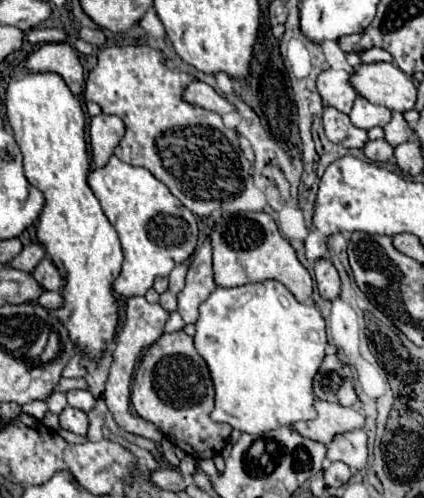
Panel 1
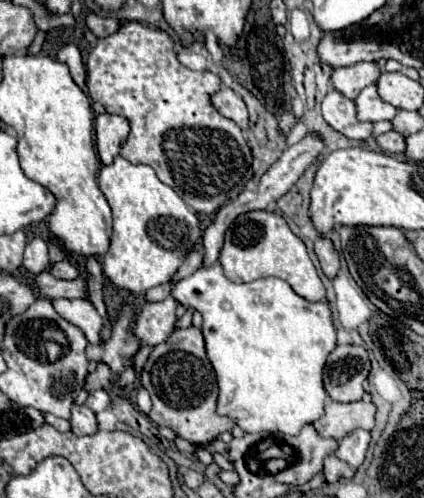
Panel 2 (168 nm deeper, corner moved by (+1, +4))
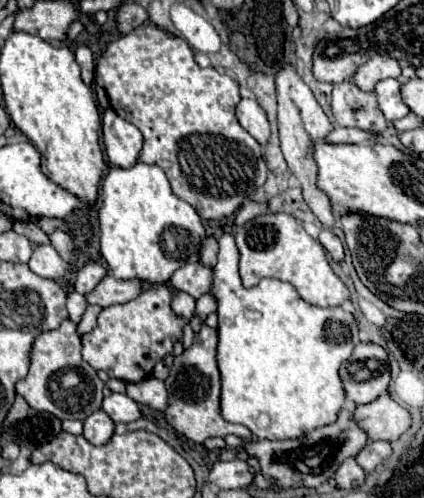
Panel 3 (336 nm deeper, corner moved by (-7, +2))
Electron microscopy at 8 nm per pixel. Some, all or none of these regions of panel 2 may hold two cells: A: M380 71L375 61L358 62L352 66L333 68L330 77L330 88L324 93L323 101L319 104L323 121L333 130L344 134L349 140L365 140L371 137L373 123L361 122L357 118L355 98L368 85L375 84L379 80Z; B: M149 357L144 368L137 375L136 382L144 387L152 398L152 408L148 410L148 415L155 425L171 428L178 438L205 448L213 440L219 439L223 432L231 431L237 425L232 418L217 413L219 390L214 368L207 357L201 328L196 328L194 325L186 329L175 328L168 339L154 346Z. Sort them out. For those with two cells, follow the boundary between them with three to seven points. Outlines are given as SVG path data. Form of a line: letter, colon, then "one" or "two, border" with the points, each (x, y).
A: two, border (330, 88), (332, 87), (344, 96), (354, 100)
B: one

